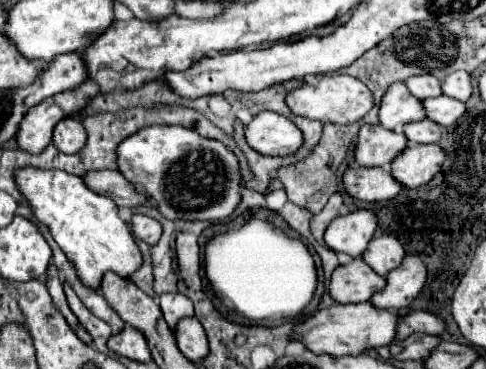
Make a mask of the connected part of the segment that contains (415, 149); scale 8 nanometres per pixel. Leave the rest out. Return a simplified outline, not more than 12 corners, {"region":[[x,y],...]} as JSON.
{"region":[[410,144],[392,162],[404,188],[428,184],[446,154],[438,144]]}

